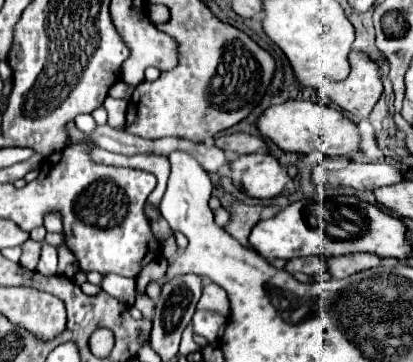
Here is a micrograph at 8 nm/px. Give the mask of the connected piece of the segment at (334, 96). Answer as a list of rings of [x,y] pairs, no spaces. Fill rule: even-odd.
[[[352,51],[348,59],[352,65],[348,79],[330,81],[326,97],[340,109],[356,117],[366,117],[384,91],[380,69],[372,57],[360,51]]]

